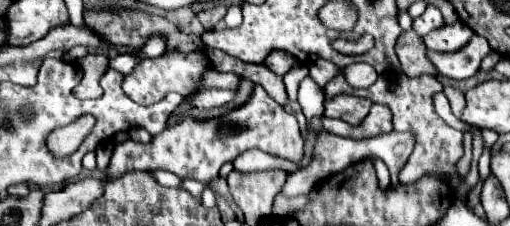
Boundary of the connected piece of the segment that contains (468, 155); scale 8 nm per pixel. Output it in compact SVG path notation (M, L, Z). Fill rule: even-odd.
M464 132L464 157L456 164L459 176L464 179L472 161L472 135Z

